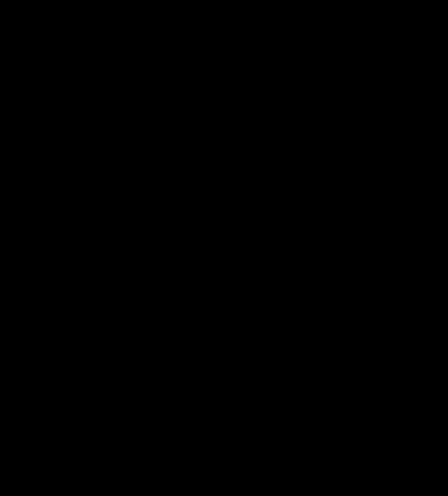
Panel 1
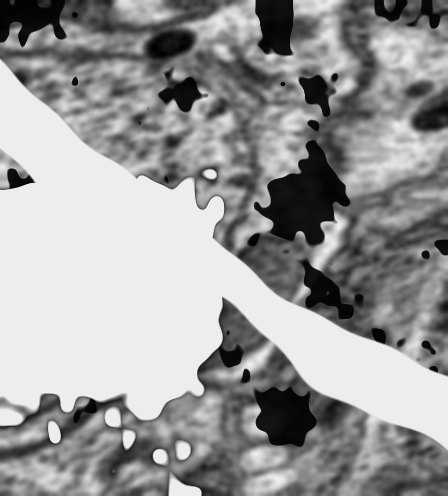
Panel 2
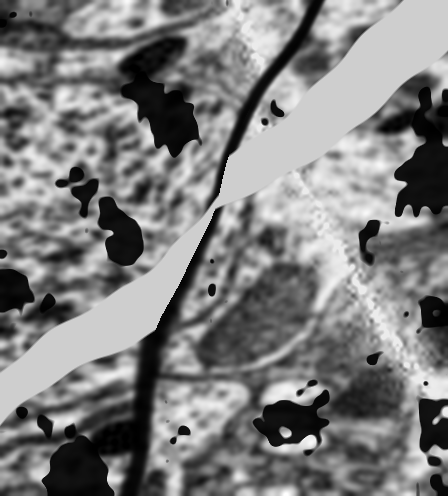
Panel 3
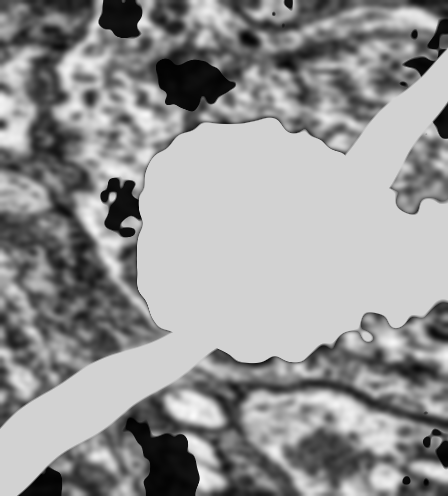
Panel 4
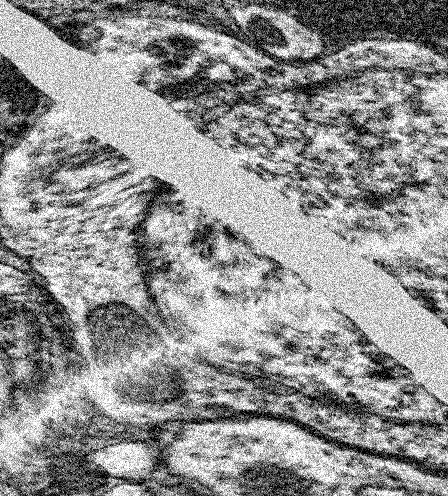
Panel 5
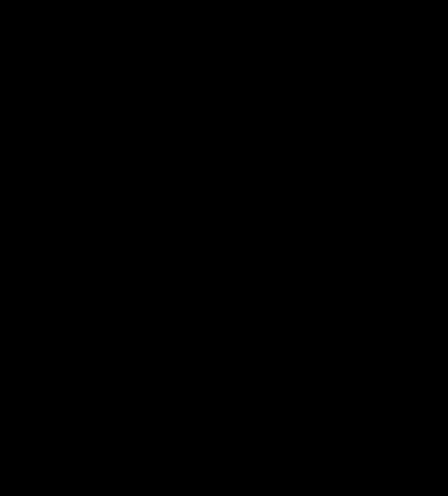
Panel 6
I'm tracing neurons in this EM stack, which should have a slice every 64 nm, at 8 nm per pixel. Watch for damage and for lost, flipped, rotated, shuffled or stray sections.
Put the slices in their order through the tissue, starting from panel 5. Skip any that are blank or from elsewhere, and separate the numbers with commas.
5, 4, 2, 3

